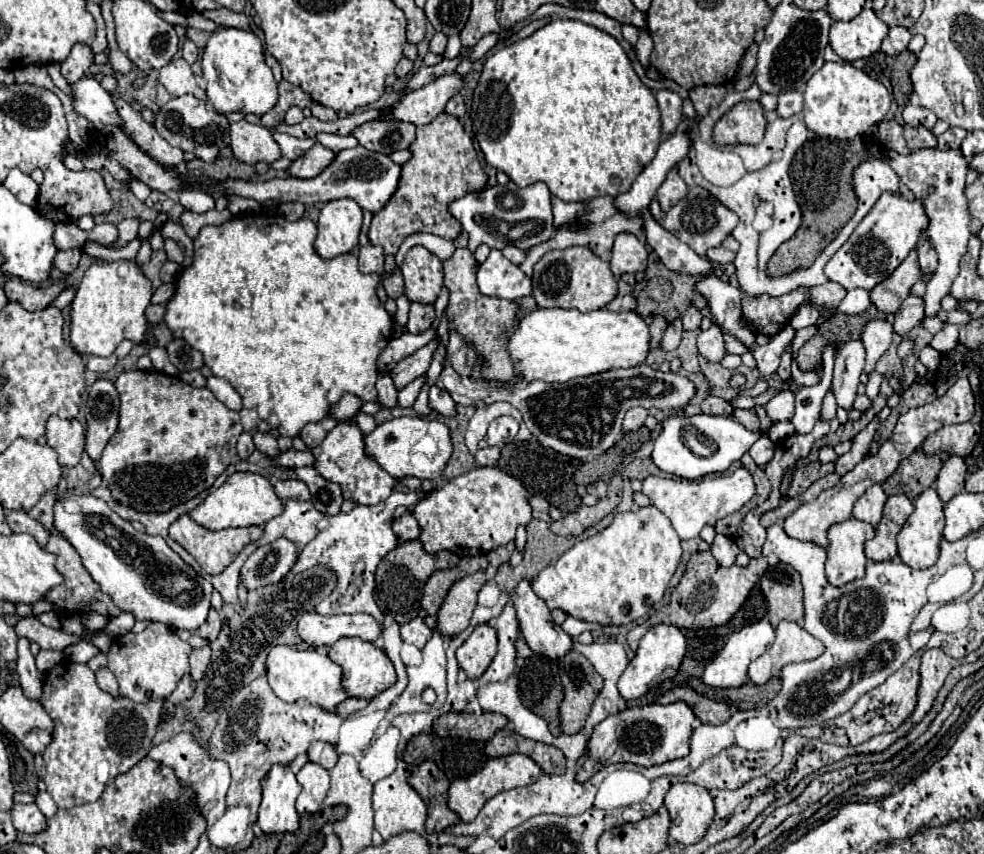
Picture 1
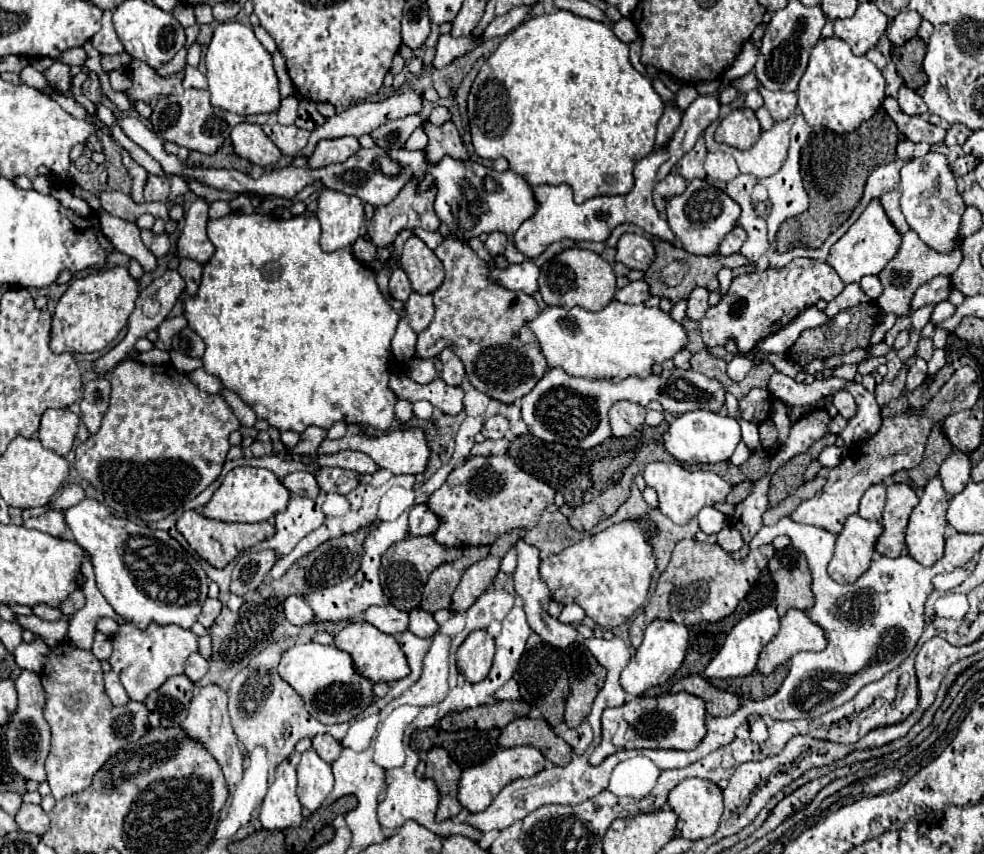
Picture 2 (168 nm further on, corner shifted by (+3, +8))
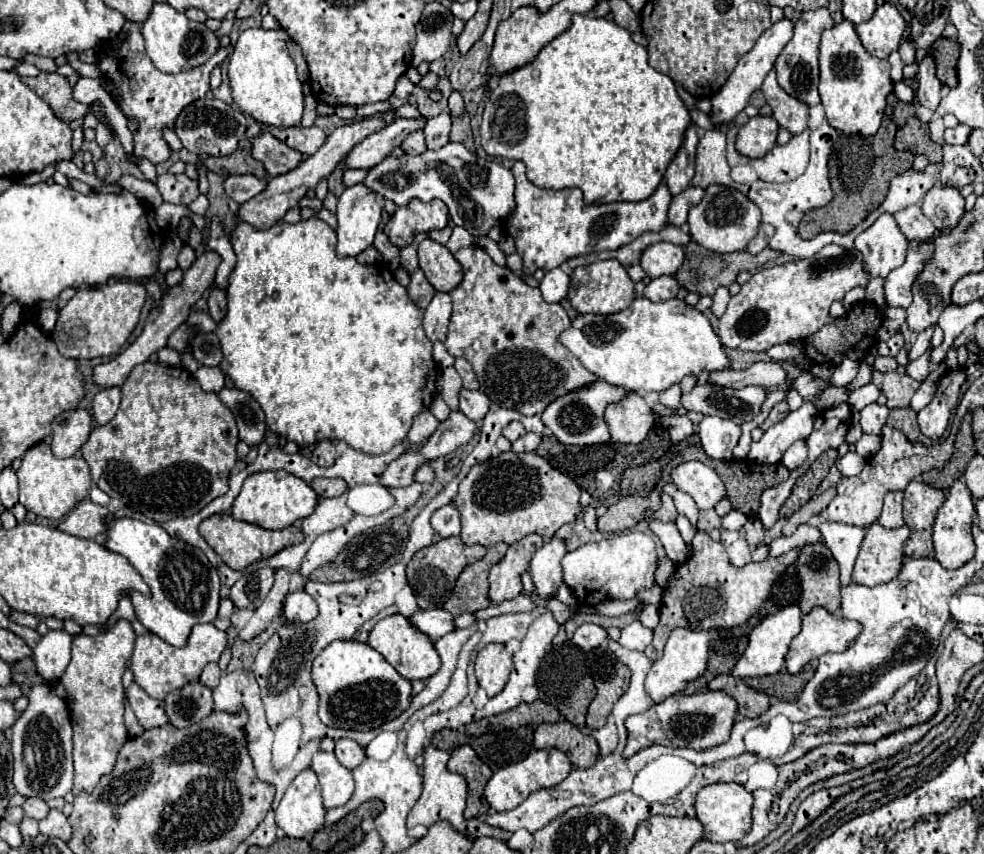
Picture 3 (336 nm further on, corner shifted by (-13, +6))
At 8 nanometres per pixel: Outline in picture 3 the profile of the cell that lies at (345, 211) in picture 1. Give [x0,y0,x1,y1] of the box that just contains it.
[336,184,382,256]

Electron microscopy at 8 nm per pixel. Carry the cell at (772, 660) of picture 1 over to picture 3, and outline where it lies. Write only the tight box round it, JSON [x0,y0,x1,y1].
[786,608,860,674]

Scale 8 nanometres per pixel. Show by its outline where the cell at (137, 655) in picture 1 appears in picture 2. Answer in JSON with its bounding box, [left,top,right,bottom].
[110,622,198,702]

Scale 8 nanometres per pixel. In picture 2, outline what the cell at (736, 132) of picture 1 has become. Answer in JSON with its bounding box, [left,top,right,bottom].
[716,108,762,150]

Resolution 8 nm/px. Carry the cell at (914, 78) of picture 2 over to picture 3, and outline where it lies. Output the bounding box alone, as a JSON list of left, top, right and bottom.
[930,38,960,88]

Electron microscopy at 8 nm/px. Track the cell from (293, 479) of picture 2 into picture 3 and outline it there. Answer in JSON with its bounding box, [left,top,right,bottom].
[310,478,348,498]

